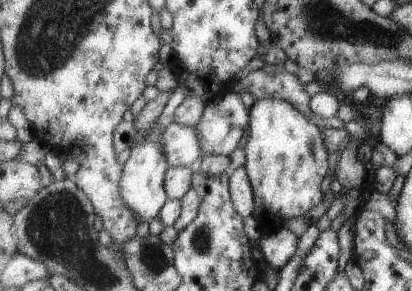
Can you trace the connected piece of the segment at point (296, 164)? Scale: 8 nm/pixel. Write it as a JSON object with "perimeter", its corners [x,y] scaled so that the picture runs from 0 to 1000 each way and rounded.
{"perimeter":[[[646,330],[617,340],[607,368],[607,423],[600,474],[590,495],[597,522],[597,581],[617,646],[621,711],[614,746],[641,801],[653,801],[692,773],[694,753],[735,746],[743,725],[765,711],[786,667],[782,636],[799,598],[799,529],[789,502],[786,464],[779,440],[760,430],[709,351],[689,337]]]}

